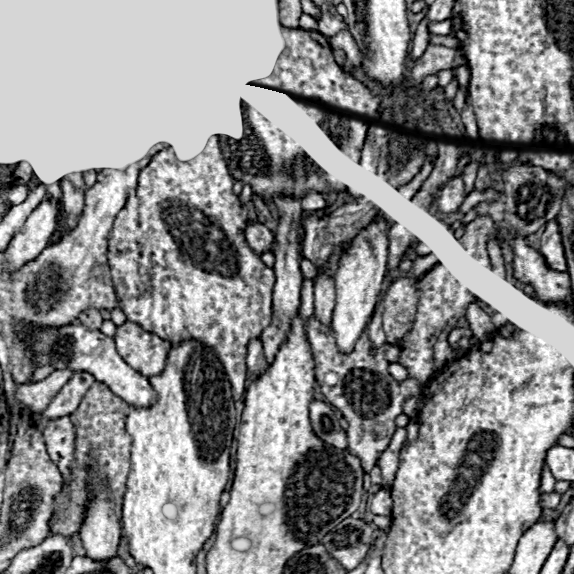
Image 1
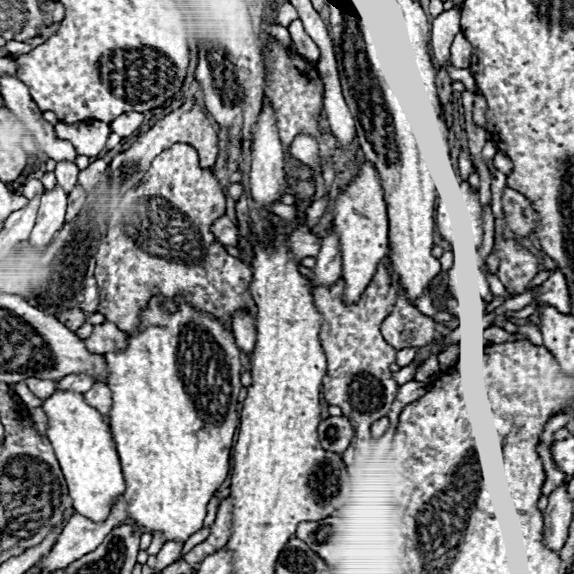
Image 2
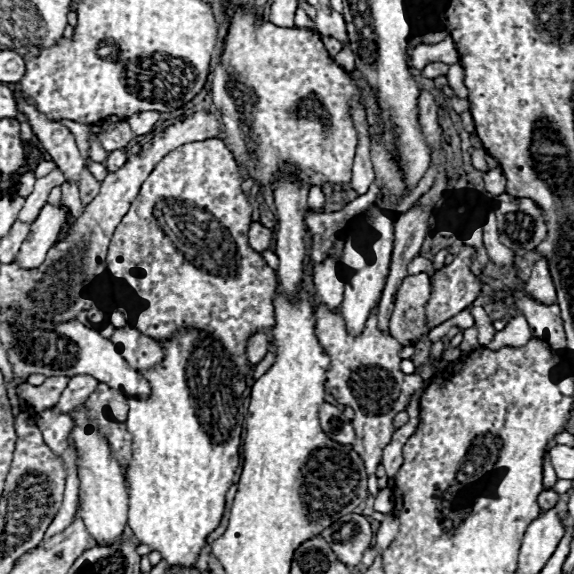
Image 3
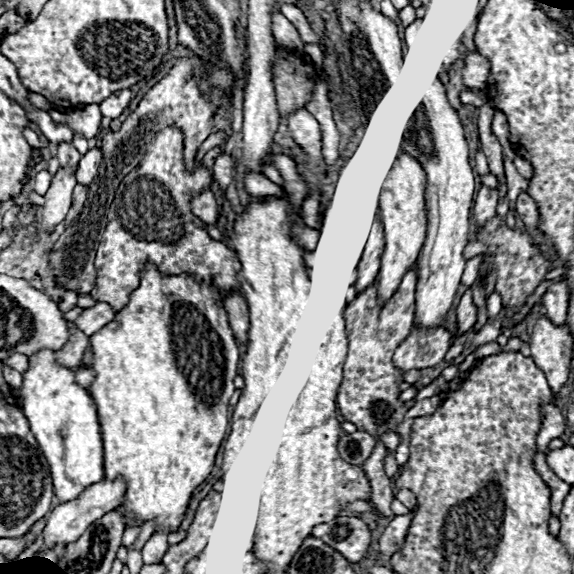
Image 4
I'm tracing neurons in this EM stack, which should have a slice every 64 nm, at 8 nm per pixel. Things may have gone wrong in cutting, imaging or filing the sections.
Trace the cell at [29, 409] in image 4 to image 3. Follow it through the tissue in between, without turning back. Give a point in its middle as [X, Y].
[105, 494]

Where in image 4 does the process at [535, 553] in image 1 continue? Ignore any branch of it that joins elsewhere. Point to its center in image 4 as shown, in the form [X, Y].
[573, 518]

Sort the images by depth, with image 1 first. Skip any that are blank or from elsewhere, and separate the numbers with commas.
1, 3, 2, 4

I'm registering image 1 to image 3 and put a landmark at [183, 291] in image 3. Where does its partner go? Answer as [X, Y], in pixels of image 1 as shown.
[180, 285]

